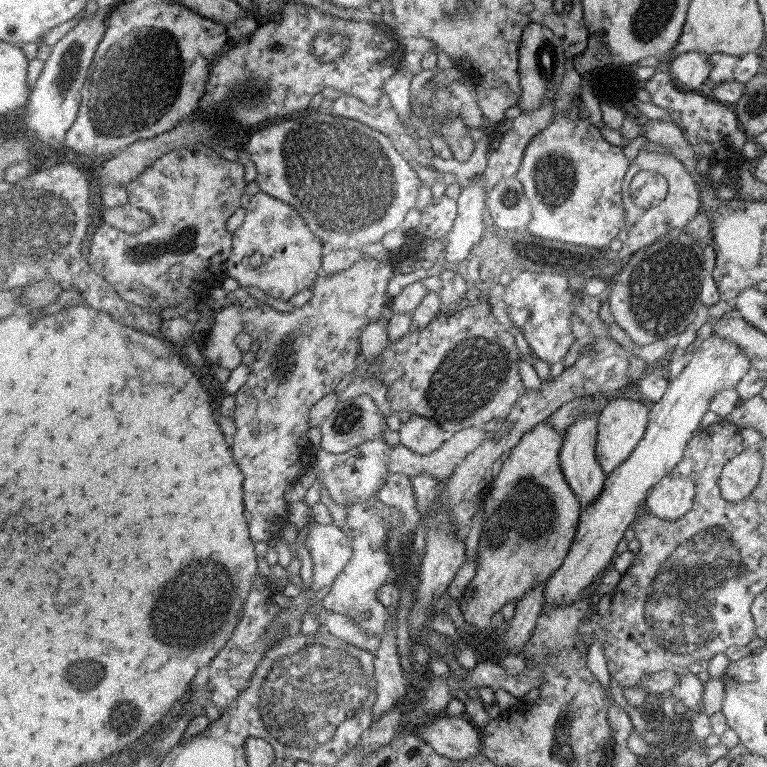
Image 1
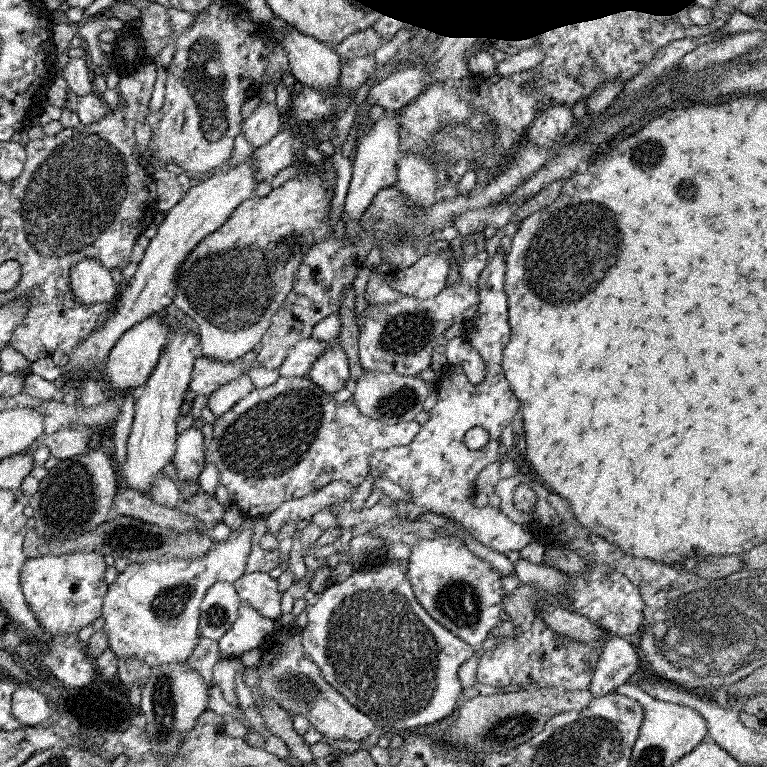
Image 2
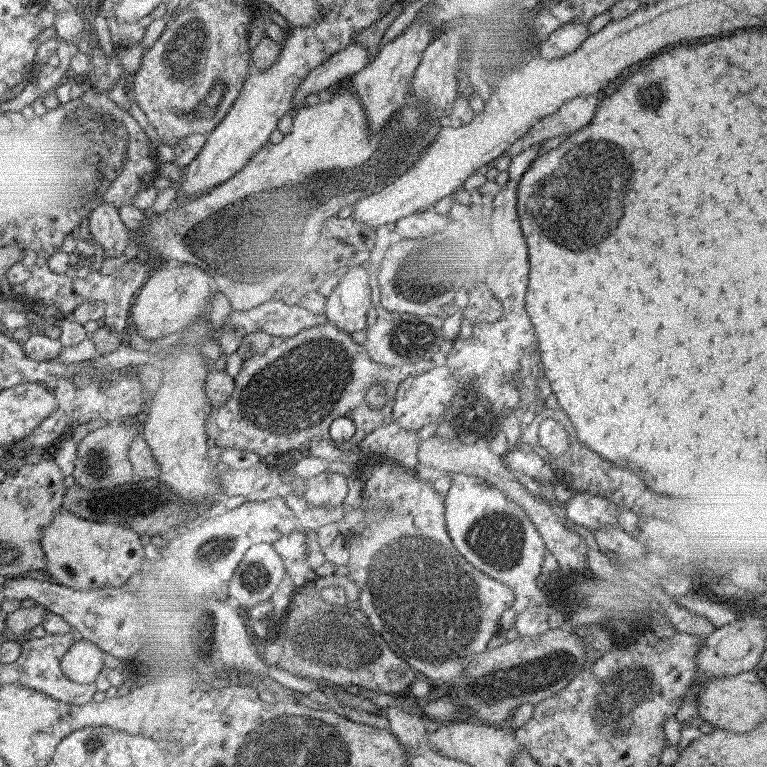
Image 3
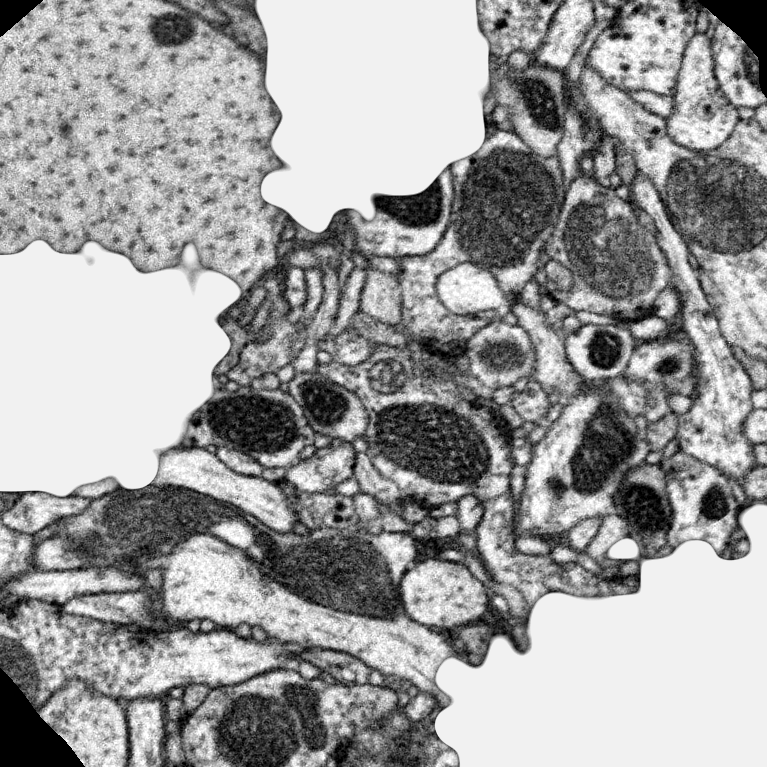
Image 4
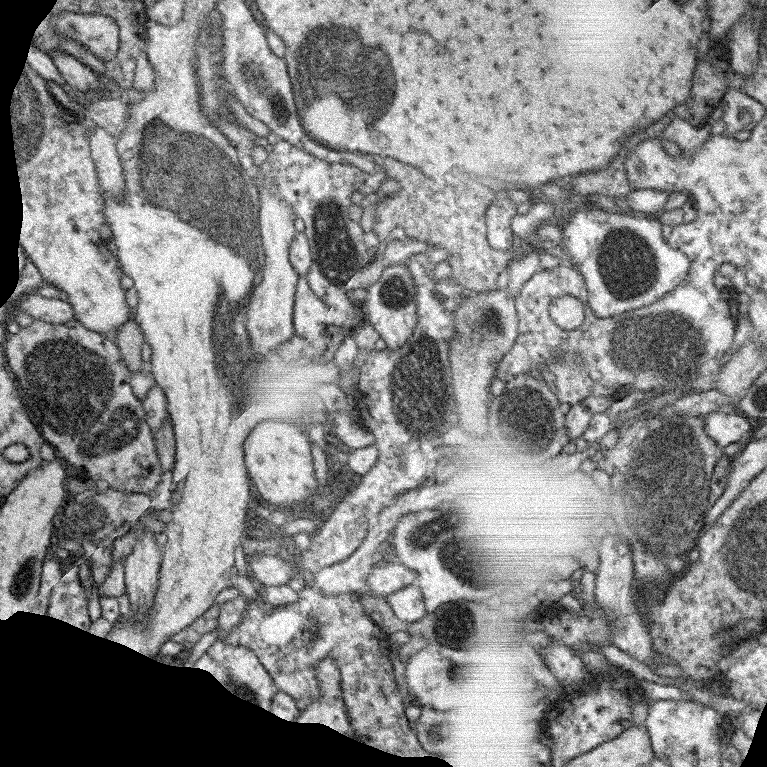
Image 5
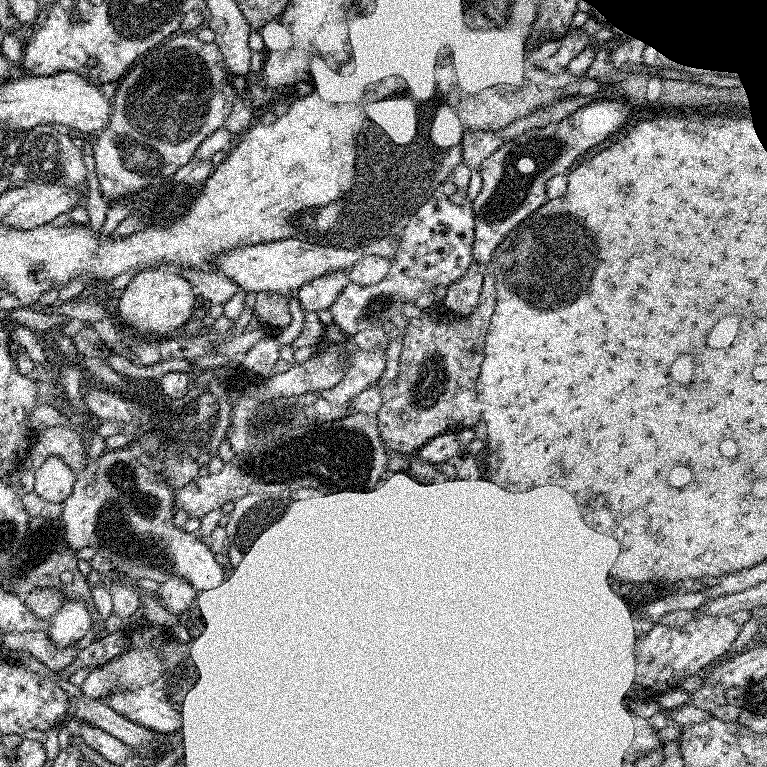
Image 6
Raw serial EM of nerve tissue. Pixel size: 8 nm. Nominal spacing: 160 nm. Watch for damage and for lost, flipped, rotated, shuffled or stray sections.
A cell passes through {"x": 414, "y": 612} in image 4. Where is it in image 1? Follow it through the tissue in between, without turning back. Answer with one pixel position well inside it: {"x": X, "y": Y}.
{"x": 621, "y": 422}

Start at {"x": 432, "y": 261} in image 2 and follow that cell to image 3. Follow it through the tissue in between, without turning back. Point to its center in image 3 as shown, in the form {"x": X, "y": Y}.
{"x": 421, "y": 225}

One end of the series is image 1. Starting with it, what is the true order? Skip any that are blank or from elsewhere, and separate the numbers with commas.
1, 2, 3, 4, 5, 6

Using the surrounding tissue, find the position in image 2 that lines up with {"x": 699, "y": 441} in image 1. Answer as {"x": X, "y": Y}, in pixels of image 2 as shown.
{"x": 52, "y": 344}

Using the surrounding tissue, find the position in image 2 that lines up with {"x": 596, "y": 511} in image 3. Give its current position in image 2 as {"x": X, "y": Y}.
{"x": 563, "y": 577}

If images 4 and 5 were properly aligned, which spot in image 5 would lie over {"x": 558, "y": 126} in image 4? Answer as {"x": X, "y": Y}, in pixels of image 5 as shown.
{"x": 756, "y": 367}

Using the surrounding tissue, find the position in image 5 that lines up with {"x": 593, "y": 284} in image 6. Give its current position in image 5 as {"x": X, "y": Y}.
{"x": 385, "y": 51}

